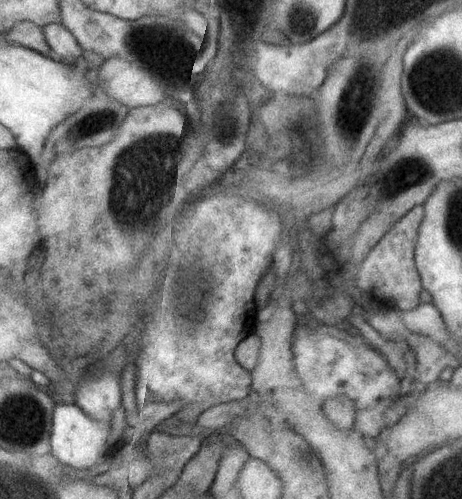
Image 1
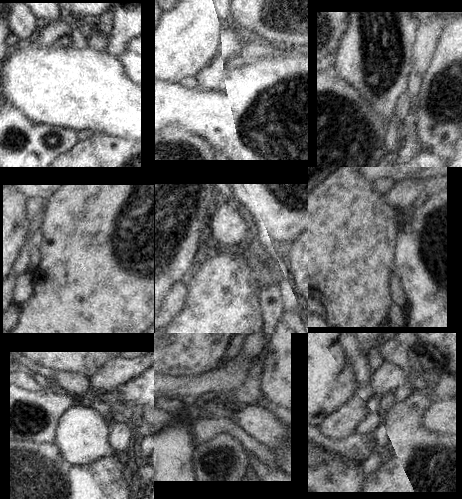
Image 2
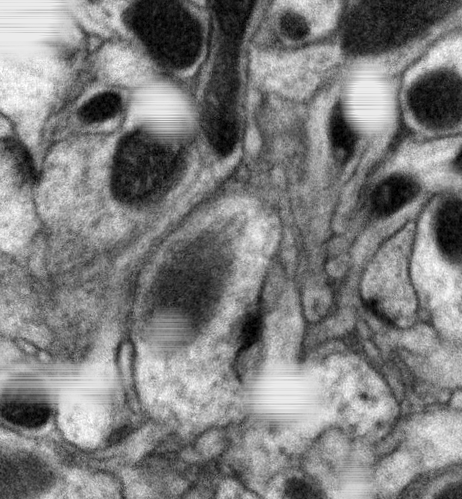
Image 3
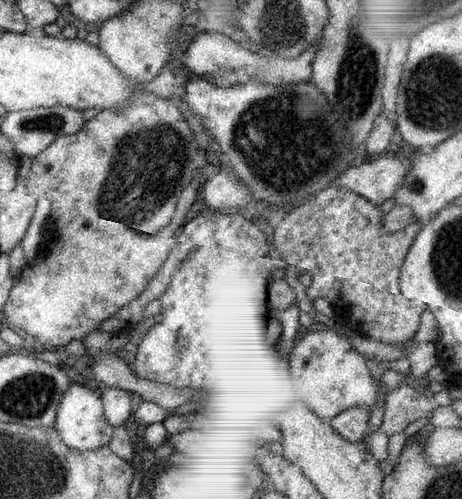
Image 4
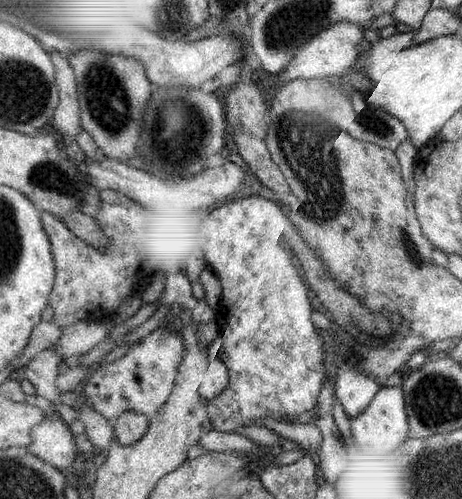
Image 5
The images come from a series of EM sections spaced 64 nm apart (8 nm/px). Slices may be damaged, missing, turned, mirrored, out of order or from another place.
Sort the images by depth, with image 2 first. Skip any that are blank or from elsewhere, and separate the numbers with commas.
2, 4, 5, 1, 3

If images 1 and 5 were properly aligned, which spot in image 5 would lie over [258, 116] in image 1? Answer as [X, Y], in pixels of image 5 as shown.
[218, 112]

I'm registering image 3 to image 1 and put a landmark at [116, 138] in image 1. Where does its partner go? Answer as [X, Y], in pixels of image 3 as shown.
[120, 124]

